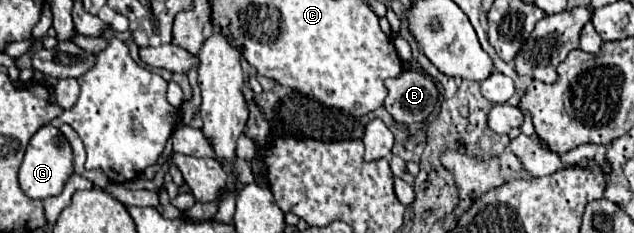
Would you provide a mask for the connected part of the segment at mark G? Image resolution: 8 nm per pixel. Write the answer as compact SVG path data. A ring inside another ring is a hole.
M53 125L41 127L31 137L23 163L21 163L21 169L19 169L21 189L31 199L45 199L51 195L59 195L59 191L63 189L63 183L67 181L67 175L71 175L71 173L73 173L73 153L71 153L69 141L57 127L53 127Z

